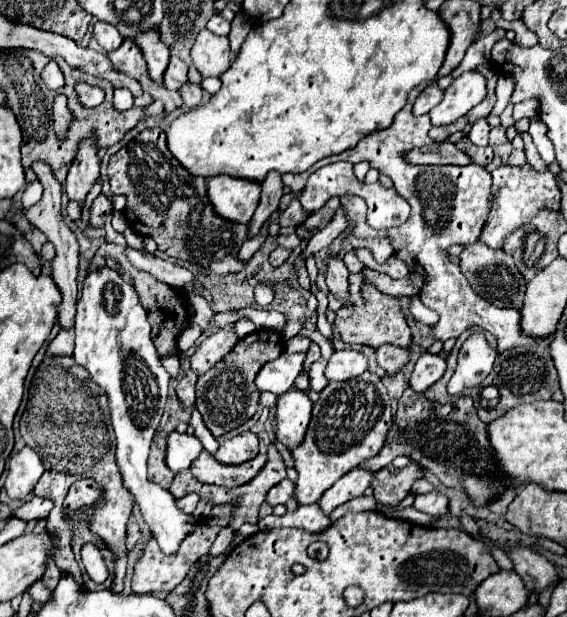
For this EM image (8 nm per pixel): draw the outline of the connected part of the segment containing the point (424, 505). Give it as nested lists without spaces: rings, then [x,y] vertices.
[[[429,492],[429,494],[417,494],[415,504],[417,510],[425,514],[447,514],[447,498],[441,492]]]

